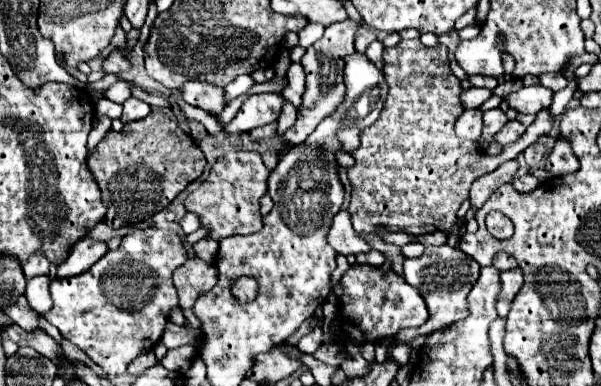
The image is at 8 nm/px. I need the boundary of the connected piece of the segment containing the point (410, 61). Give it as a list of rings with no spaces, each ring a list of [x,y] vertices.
[[[420,39],[400,41],[396,47],[384,49],[384,77],[389,85],[390,93],[384,103],[384,109],[374,125],[362,131],[360,147],[352,153],[356,165],[348,169],[350,183],[352,183],[352,201],[350,201],[350,215],[352,225],[358,233],[376,233],[376,225],[384,225],[390,231],[406,231],[406,233],[432,233],[432,231],[450,231],[456,223],[456,211],[468,199],[470,185],[494,171],[500,163],[516,159],[526,147],[534,145],[540,137],[548,135],[554,117],[550,109],[544,109],[536,115],[534,123],[526,129],[520,141],[506,145],[498,157],[486,155],[474,141],[462,141],[454,135],[454,121],[464,111],[460,103],[462,85],[460,79],[450,71],[448,49],[444,45],[438,47],[424,47]]]

